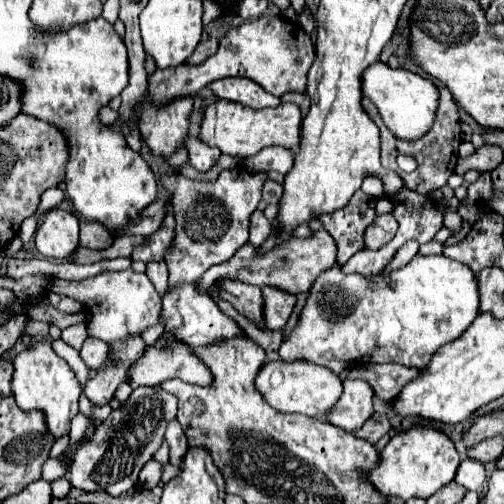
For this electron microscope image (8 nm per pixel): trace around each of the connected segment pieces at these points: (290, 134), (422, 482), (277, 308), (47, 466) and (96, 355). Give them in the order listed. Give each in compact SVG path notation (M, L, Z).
M214 100L202 112L198 138L208 146L220 148L222 154L248 158L256 156L266 146L282 146L288 150L296 150L298 132L300 132L300 108L296 104L280 104L278 108L254 110L232 100Z
M414 424L406 432L396 434L388 442L388 446L380 452L380 464L370 474L370 480L382 494L390 498L394 496L402 500L408 500L412 496L428 498L444 484L454 480L458 464L460 464L458 450L444 432L434 430L430 426Z
M264 286L264 320L270 330L284 330L294 306L296 306L296 296L288 294L280 288Z
M48 458L46 462L44 462L44 466L42 466L42 480L46 480L46 482L52 482L52 480L56 480L56 478L62 478L64 476L64 466L60 464L60 460L58 458Z
M86 338L84 346L80 348L80 356L84 360L84 364L92 370L98 370L100 366L104 366L108 362L108 344L100 338Z

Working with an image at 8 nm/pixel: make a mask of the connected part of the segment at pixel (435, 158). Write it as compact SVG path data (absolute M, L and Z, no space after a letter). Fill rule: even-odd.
M366 100L362 106L364 106L364 110L370 114L370 118L376 122L376 126L380 128L380 138L382 138L382 166L384 166L384 168L390 168L390 170L398 172L398 176L402 178L404 186L410 188L410 190L416 190L416 192L420 192L420 194L428 194L430 190L442 188L442 186L446 184L446 180L454 174L456 152L458 152L458 146L460 146L460 142L462 142L460 122L458 122L458 110L454 110L452 114L440 112L438 118L436 118L436 124L432 126L432 130L430 130L426 136L422 136L420 140L402 142L402 140L394 138L394 136L388 132L388 128L384 126L384 122L382 122L382 118L380 118L380 114L378 114L378 108L376 108L370 100ZM400 154L412 154L412 158L416 160L418 166L416 166L416 170L414 170L412 174L406 174L406 172L402 172L402 170L398 168L396 158L398 158Z

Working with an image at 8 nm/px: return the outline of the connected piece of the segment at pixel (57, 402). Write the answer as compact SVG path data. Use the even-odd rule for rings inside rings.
M38 342L32 348L20 352L14 358L14 378L12 378L12 392L16 404L24 410L40 410L46 420L48 432L58 440L66 434L70 434L70 422L78 414L78 398L82 394L82 386L72 372L72 368L62 360L54 350L52 344Z

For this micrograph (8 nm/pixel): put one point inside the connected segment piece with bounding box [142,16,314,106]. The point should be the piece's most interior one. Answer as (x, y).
(262, 50)

